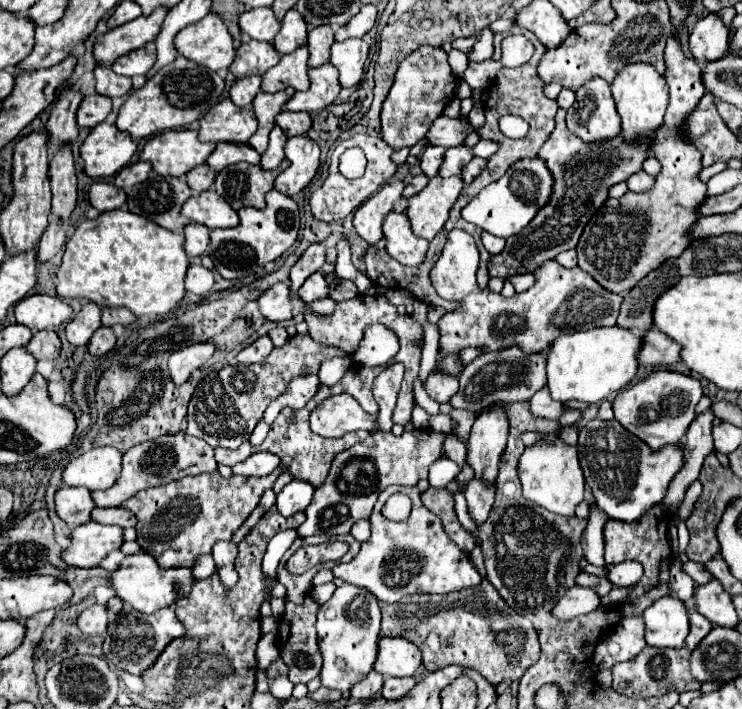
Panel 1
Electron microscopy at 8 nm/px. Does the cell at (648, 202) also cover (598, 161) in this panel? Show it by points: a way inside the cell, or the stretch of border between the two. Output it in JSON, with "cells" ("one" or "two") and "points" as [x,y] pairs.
{"cells":"two","points":[[576,246],[586,224],[592,219],[592,216],[596,215],[596,212],[600,211],[600,208],[604,207],[606,200],[609,198]]}

